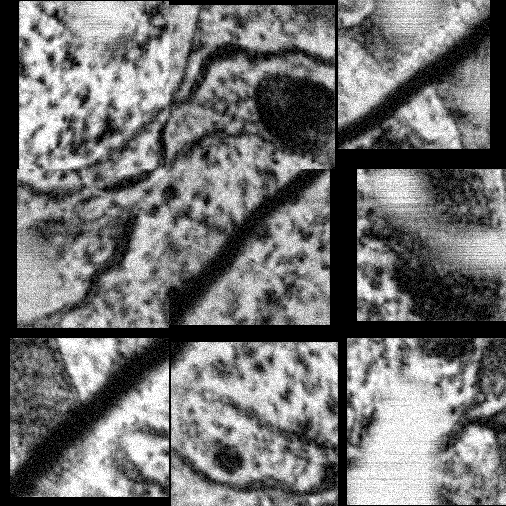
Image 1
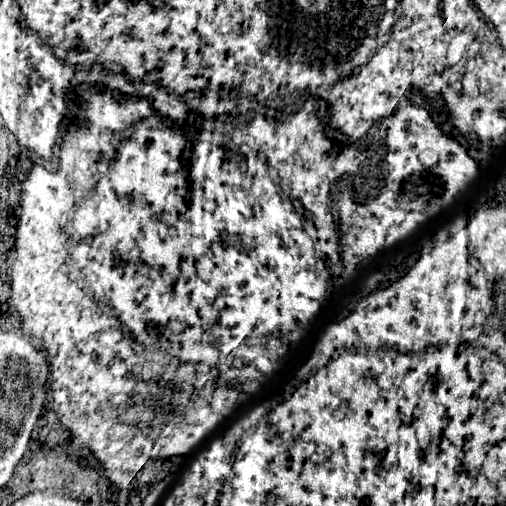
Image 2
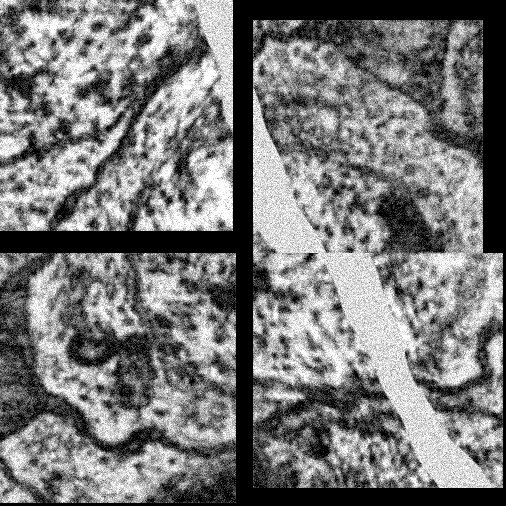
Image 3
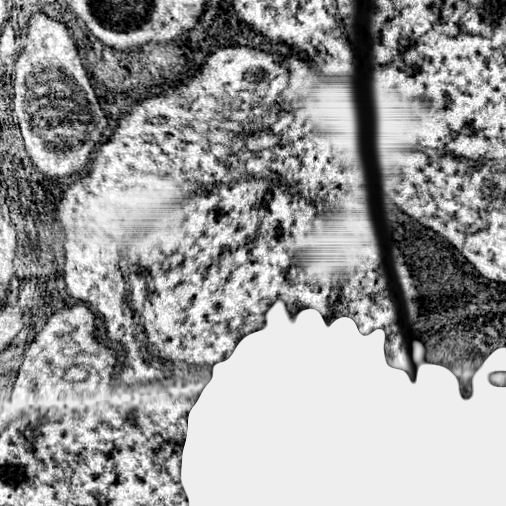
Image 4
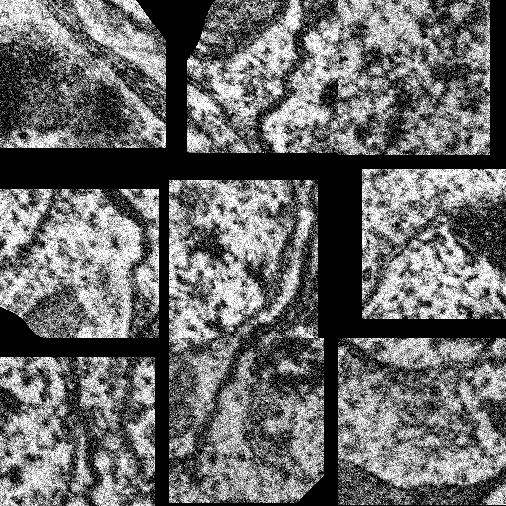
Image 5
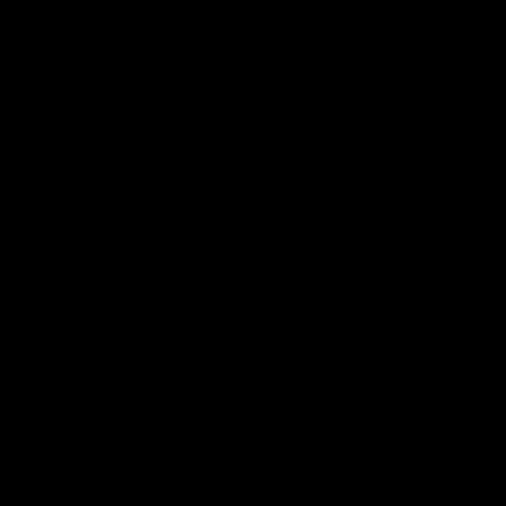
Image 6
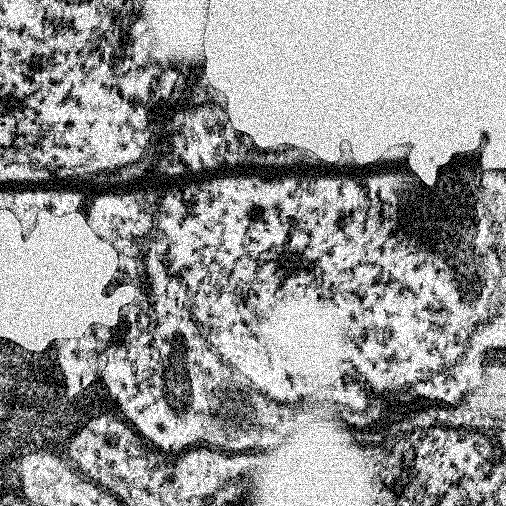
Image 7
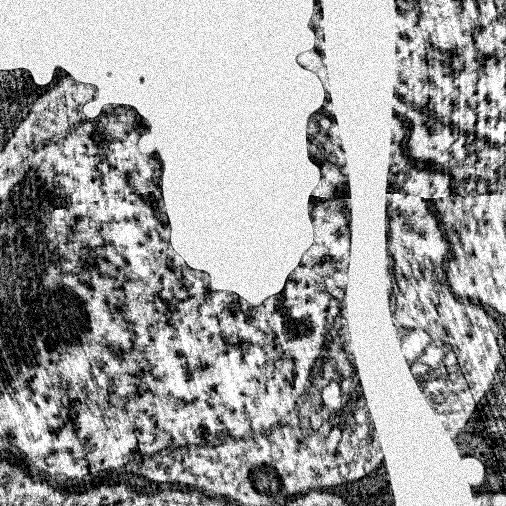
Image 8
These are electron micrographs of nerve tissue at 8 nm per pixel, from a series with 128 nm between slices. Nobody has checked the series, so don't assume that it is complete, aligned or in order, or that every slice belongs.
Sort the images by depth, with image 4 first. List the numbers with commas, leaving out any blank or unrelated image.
4, 2, 3, 7, 5, 1, 8

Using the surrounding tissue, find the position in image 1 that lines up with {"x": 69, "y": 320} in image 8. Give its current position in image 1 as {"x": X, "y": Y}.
{"x": 366, "y": 271}

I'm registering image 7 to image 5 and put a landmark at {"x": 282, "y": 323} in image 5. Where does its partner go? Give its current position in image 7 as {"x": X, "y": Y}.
{"x": 372, "y": 444}

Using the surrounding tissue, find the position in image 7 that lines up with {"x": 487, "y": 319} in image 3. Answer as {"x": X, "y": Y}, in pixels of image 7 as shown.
{"x": 484, "y": 327}

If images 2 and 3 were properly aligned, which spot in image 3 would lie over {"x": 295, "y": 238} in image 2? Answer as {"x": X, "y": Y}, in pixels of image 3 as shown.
{"x": 179, "y": 316}

